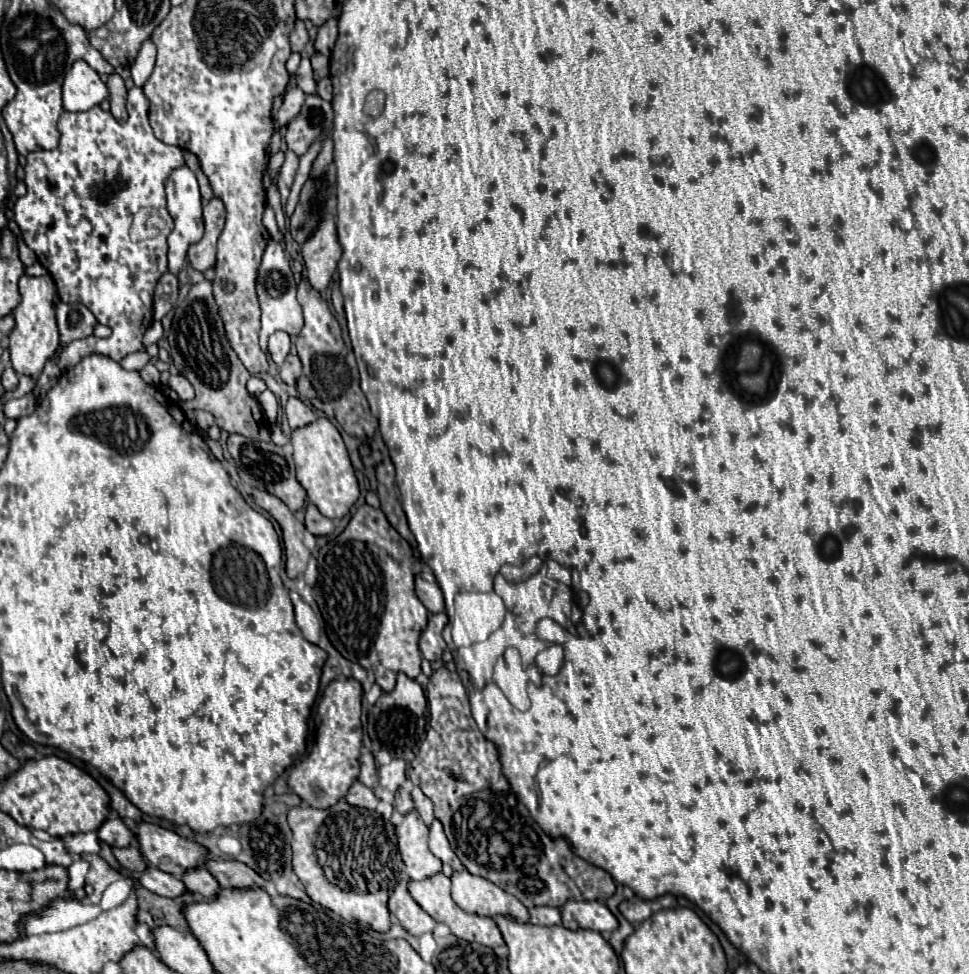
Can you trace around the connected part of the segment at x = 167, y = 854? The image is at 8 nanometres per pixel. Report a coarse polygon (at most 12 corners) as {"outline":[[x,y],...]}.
{"outline":[[147,822],[137,844],[175,878],[201,868],[205,846]]}

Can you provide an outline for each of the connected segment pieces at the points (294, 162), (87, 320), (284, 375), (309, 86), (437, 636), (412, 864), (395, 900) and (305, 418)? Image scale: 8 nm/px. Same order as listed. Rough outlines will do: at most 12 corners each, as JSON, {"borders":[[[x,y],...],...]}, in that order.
{"borders":[[[287,150],[277,188],[281,204],[289,198],[291,184],[299,168],[299,156]],[[57,302],[63,348],[93,334],[97,320],[83,304]],[[289,354],[279,368],[281,380],[295,386],[299,356]],[[301,58],[295,72],[297,86],[315,94],[315,80],[309,58]],[[445,612],[431,614],[419,638],[429,662],[441,659],[447,645],[442,637]],[[417,810],[401,814],[397,848],[413,880],[441,872]],[[407,882],[389,896],[389,912],[413,936],[437,922],[411,898]],[[299,398],[287,400],[285,414],[291,430],[317,420]]]}

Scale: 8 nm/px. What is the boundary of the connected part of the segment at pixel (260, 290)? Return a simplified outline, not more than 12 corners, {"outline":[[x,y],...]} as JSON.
{"outline":[[269,240],[257,274],[261,342],[297,336],[303,312],[281,242]]}

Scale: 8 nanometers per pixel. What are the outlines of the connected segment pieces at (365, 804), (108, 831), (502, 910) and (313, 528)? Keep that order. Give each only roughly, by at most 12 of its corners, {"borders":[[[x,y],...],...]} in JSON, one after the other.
{"borders":[[[359,780],[347,792],[351,806],[375,810],[379,800]],[[121,818],[105,820],[97,836],[109,846],[127,848],[135,832]],[[465,868],[453,872],[453,900],[479,916],[529,920],[515,896]],[[307,504],[305,528],[313,536],[331,534],[333,522],[315,504]]]}

